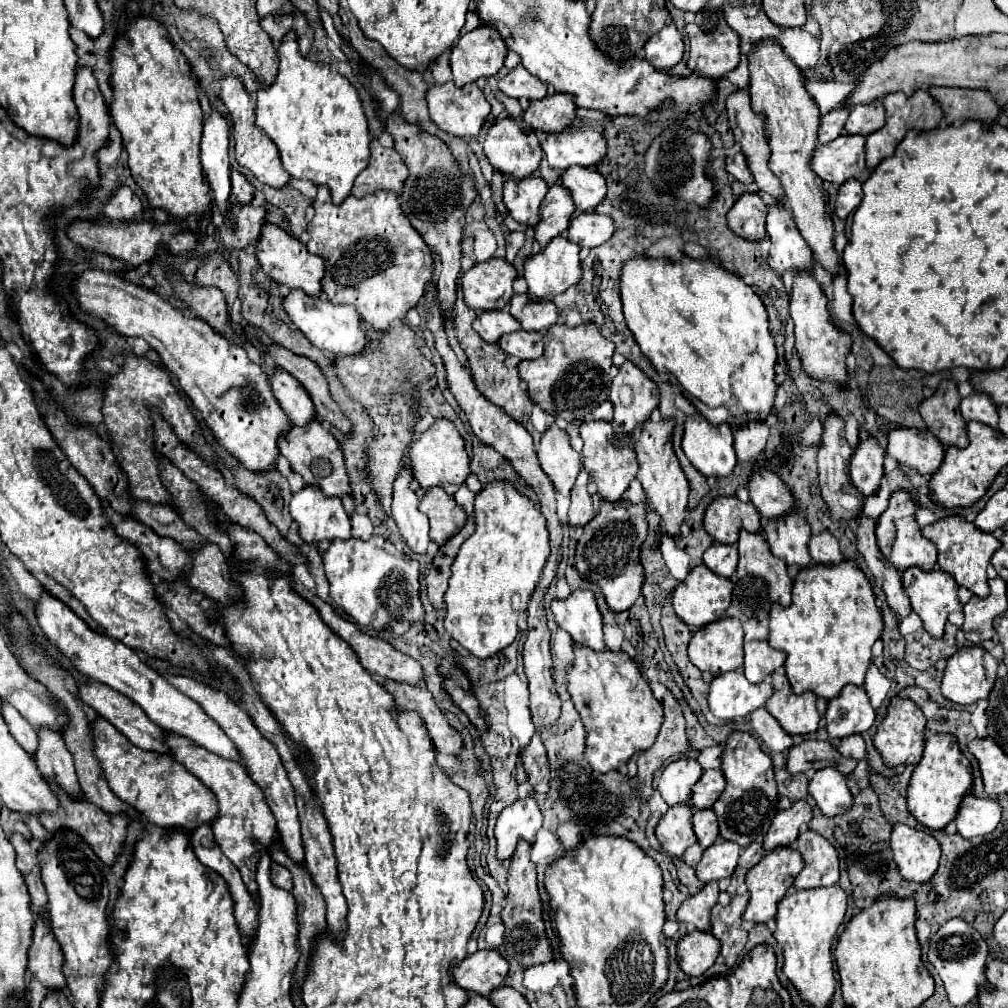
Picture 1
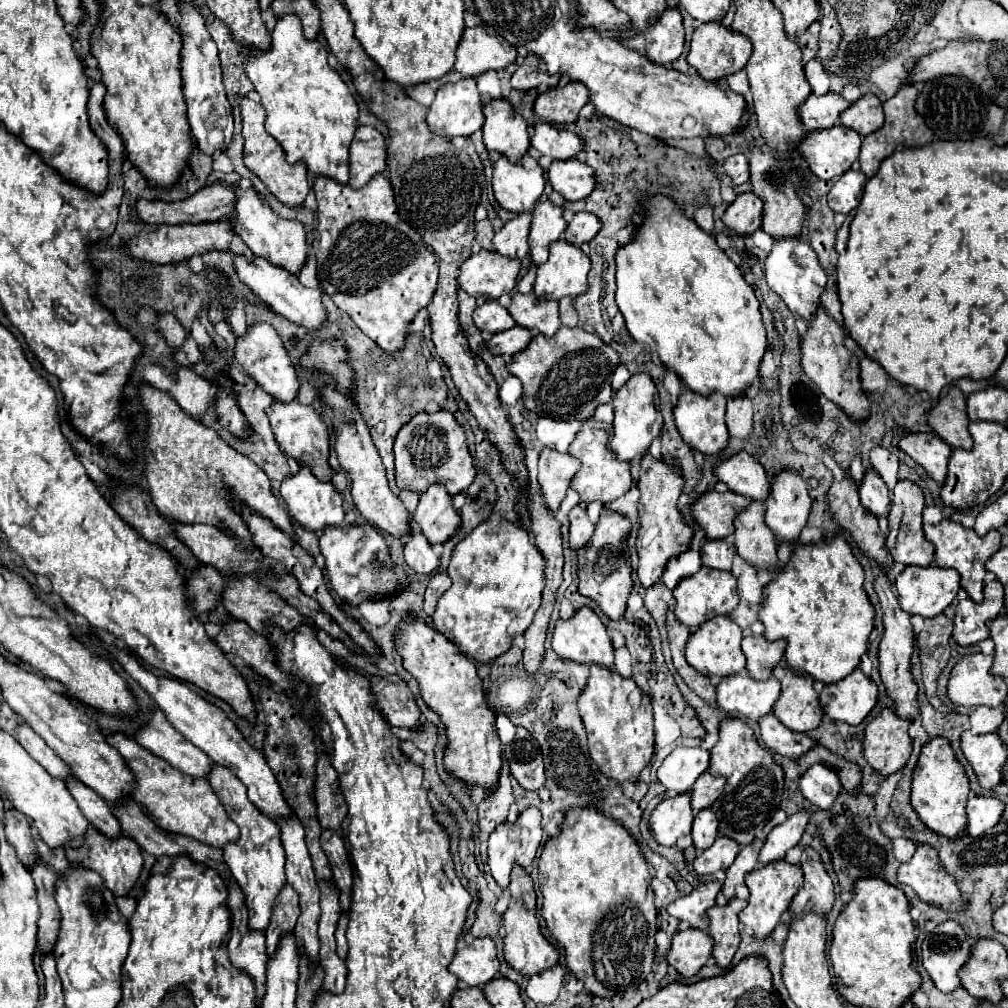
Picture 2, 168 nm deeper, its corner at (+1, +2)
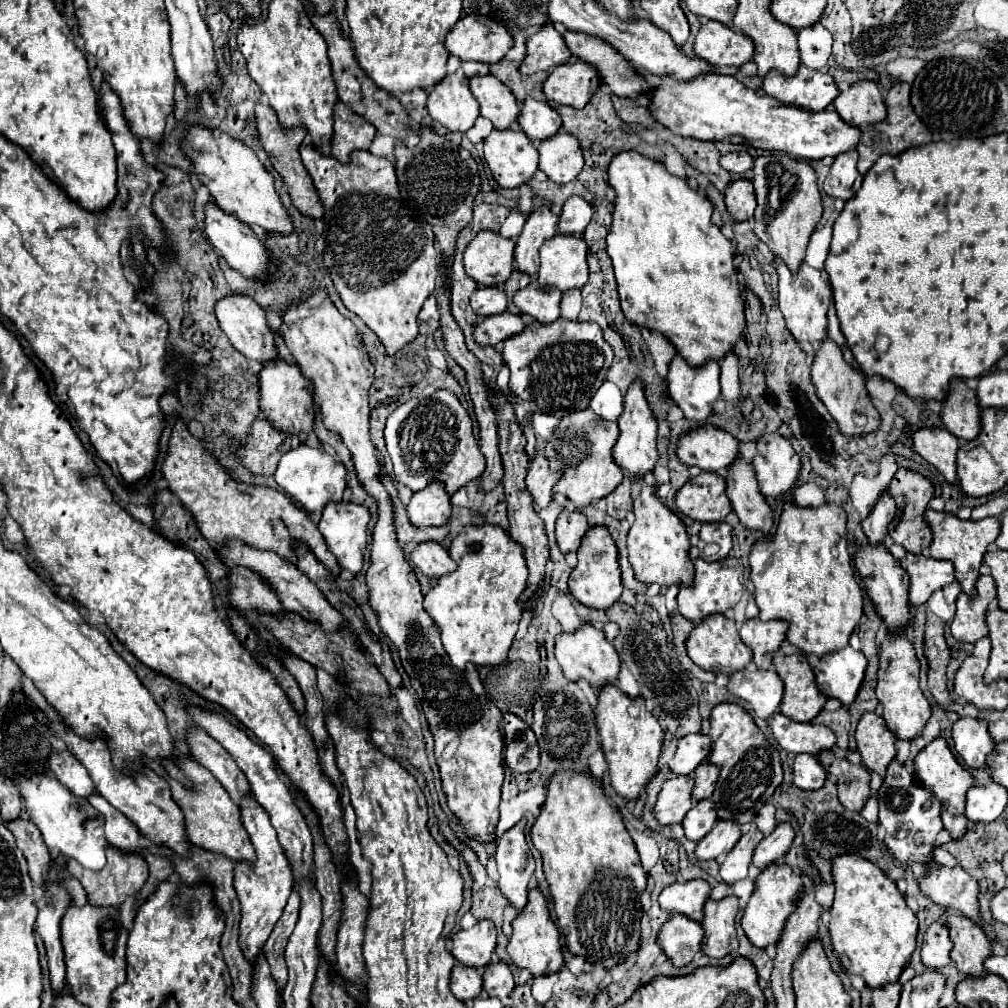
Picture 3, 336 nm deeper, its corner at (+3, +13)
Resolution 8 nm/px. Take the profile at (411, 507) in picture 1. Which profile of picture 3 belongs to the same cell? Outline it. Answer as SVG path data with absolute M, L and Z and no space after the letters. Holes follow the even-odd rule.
M424 542L422 546L418 546L410 554L410 562L432 580L456 570L456 564L450 558L448 550L438 542Z

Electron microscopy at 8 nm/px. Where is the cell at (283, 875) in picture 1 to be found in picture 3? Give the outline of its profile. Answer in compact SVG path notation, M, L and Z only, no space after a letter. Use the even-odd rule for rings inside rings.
M292 890L288 904L284 908L284 914L280 916L280 920L276 922L266 946L264 946L264 956L270 964L272 976L278 982L280 992L286 986L286 978L288 978L288 968L286 968L286 960L284 960L284 950L286 950L286 942L290 938L290 934L294 932L294 926L298 922L298 914L300 914L300 896L296 890Z

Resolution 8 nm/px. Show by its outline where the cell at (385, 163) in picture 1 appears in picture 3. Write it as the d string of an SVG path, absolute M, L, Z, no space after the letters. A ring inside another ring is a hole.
M344 102L334 106L334 138L332 138L332 156L340 162L348 162L352 150L368 150L376 136L376 128L366 122L362 116L354 114Z

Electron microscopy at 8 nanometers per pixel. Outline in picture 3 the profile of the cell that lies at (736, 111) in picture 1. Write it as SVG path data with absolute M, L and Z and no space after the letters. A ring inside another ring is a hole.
M782 152L760 156L754 162L754 192L758 198L756 206L756 236L770 248L774 258L780 258L790 272L798 272L804 262L808 240L822 216L820 192L816 186L816 172L806 160L796 160Z

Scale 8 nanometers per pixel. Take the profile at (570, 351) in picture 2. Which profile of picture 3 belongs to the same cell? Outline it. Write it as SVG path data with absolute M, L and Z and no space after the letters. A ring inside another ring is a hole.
M510 312L486 316L478 322L478 326L474 326L474 342L480 346L496 346L498 342L504 342L502 358L512 372L510 390L518 400L528 404L532 412L556 418L588 408L590 398L602 386L614 358L614 352L604 342L598 324L572 322L566 318L558 318L552 324L540 324L534 320L524 328L520 316Z

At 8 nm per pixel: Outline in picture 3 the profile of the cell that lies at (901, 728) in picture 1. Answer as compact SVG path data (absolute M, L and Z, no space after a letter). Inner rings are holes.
M866 712L856 728L856 744L862 756L862 766L884 776L890 758L896 756L896 740L898 738L894 738L894 734L886 730L886 722L882 716Z

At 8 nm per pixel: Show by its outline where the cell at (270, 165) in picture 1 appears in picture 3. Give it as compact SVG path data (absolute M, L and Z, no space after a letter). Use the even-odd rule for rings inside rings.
M258 104L258 110L256 110L256 126L258 126L258 132L260 132L260 140L262 140L262 146L274 166L274 170L282 176L284 184L288 186L288 194L292 198L292 204L298 208L300 214L304 216L310 216L310 218L322 218L324 214L324 206L320 202L320 196L314 188L314 182L308 174L308 170L304 168L302 160L300 160L300 154L298 154L298 148L300 144L304 142L304 136L306 136L306 128L304 126L294 126L294 128L284 128L280 122L278 122L278 116L276 112L266 106L266 104Z

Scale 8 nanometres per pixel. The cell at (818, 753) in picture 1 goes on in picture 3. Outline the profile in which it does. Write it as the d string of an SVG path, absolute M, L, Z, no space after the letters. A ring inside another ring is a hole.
M832 752L820 754L820 760L826 772L838 776L838 800L842 806L852 812L862 812L870 798L870 772L860 764L834 756Z

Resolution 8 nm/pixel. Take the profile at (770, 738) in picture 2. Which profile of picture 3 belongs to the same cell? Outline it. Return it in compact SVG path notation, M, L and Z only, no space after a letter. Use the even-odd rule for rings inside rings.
M774 714L768 726L772 728L778 744L792 754L806 752L818 756L820 752L832 750L836 746L836 736L822 724L802 724L782 714Z

